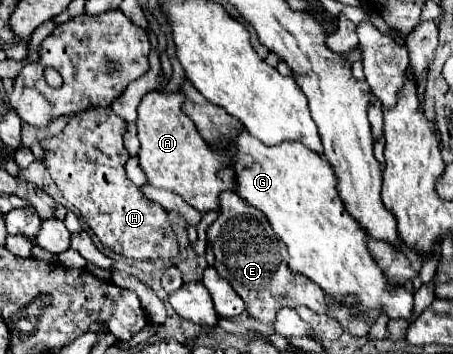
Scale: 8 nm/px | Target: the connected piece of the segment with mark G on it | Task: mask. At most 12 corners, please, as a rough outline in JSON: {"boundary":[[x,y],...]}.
{"boundary":[[245,130],[211,150],[269,218],[293,272],[355,312],[411,316],[333,168]]}

